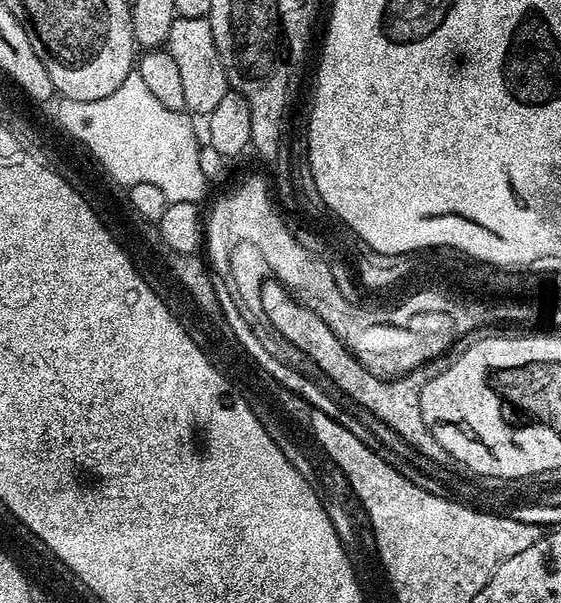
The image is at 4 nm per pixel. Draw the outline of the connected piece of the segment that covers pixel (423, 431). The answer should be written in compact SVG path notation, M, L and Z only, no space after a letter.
M268 279L260 294L264 315L271 325L277 330L281 330L281 334L285 338L289 338L289 342L293 346L297 346L297 350L301 350L310 360L317 362L320 370L329 378L333 378L333 382L344 397L347 395L353 403L360 404L363 412L371 412L379 418L386 426L391 427L401 439L404 439L413 450L427 456L440 469L448 468L451 472L460 473L464 471L463 464L457 462L457 458L453 458L449 454L449 450L445 450L445 446L441 446L441 442L437 442L437 438L433 438L433 434L429 430L429 426L425 426L425 418L421 414L421 394L428 382L443 371L445 364L442 359L422 364L417 370L399 376L396 380L384 380L382 376L375 376L370 370L363 368L358 358L337 338L337 334L333 330L329 330L321 317L313 314L312 310L299 303L295 296L288 292L278 280Z

